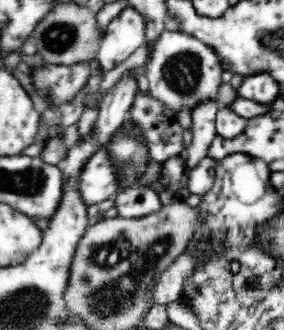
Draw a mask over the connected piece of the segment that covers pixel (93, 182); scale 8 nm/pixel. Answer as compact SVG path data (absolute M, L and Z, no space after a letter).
M104 150L91 156L78 178L80 193L87 207L109 200L121 190L121 183L108 152Z

